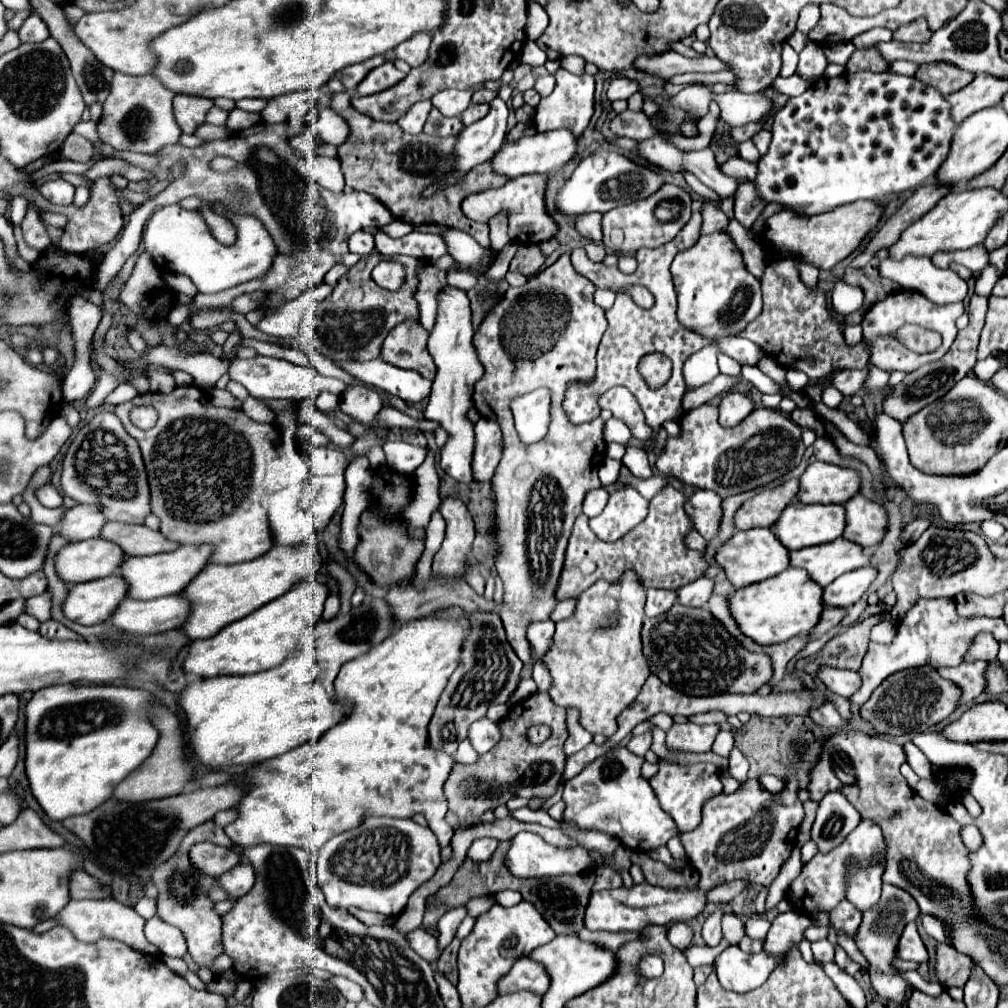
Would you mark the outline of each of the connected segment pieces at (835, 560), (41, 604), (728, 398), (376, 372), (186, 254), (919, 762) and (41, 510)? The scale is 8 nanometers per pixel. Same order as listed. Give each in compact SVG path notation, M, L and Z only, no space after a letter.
M844 537L790 553L790 565L806 569L822 587L830 585L842 573L866 567L870 559L872 551Z
M46 591L46 593L38 595L38 597L28 599L26 613L36 617L42 623L42 621L46 621L50 617L50 607L52 607L52 595L50 595L50 591Z
M732 391L722 397L718 403L718 421L722 427L734 427L738 425L750 411L754 409L754 403L748 395L742 395L738 391Z
M382 357L372 361L336 361L340 369L350 373L352 377L358 377L360 381L380 387L408 403L416 403L420 399L426 399L430 395L432 381L424 379L420 373L410 369L400 369L390 363L386 363Z
M214 203L214 211L234 223L238 233L234 245L218 243L200 211L188 211L180 205L160 207L146 223L146 251L152 255L154 263L166 273L190 277L200 293L220 293L223 289L264 277L278 255L270 233L266 233L266 227L256 217L236 215L218 203Z
M906 741L904 745L904 751L906 751L906 763L910 763L910 767L920 775L920 777L930 777L930 761L928 757L912 743L912 741Z
M24 491L24 501L30 505L32 513L30 513L30 519L32 521L38 521L38 523L46 523L50 527L56 527L66 511L66 507L56 507L56 509L48 509L44 505L38 503L38 499L34 497L34 491Z

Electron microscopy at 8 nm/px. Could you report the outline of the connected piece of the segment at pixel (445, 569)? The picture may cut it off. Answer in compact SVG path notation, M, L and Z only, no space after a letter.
M448 497L440 509L446 519L446 539L434 557L432 569L448 579L462 577L466 559L470 557L470 545L474 541L474 523L462 501Z

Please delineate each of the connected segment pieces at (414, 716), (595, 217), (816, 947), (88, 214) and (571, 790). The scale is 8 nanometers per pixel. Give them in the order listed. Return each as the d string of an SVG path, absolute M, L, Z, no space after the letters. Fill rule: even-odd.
M436 613L412 619L396 629L384 643L370 649L370 653L348 661L336 677L336 693L340 699L352 703L352 715L326 731L316 743L300 745L276 759L264 761L246 773L248 793L238 803L238 819L226 827L234 845L286 845L302 847L316 859L320 845L330 837L360 825L370 815L386 817L412 817L424 813L430 829L444 849L454 835L446 823L446 801L442 801L442 785L452 769L452 757L434 751L428 745L428 723L444 691L452 671L460 663L464 641L470 635L470 619L464 617L438 617Z
M588 213L588 215L580 215L576 221L576 229L582 237L592 239L594 243L602 241L602 213Z
M820 939L812 943L812 953L818 961L834 961L834 947L828 939Z
M100 177L98 181L94 181L94 187L90 191L90 201L86 203L86 207L78 209L74 205L68 205L68 207L58 207L58 209L60 209L60 213L68 215L66 229L70 227L70 231L64 229L64 235L62 235L62 239L58 243L58 249L64 251L64 253L82 255L86 251L110 245L116 239L116 235L120 233L120 229L122 229L120 203L118 203L118 197L116 197L116 189L112 187L108 177ZM76 227L78 227L78 231L76 231Z
M612 747L602 757L586 765L582 773L564 783L564 819L574 821L580 829L598 829L608 833L624 847L640 853L654 851L666 845L668 839L680 835L674 819L662 811L648 779L642 777L642 763L644 759L630 753L626 747Z

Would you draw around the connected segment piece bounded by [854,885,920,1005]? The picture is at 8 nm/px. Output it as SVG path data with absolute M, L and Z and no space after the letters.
M882 885L880 901L876 903L876 907L862 913L862 923L854 935L854 941L860 949L860 953L868 961L868 975L870 975L870 983L872 983L874 991L880 997L884 997L886 1001L892 1001L896 1005L904 1003L910 983L892 965L892 961L896 959L896 947L898 947L898 941L900 941L900 935L902 935L906 923L916 921L918 915L920 915L918 903L910 897L910 893L906 893L904 889L898 889L894 885Z

